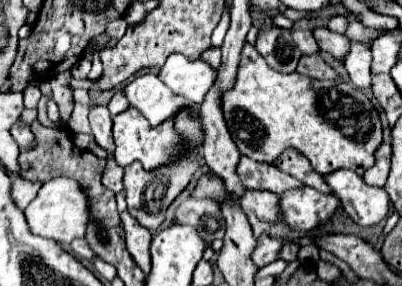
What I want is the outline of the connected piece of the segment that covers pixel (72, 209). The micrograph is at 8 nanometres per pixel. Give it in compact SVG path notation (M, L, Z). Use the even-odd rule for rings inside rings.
M60 176L44 182L38 196L28 204L24 214L34 234L42 238L50 238L58 244L70 244L72 240L86 236L86 228L90 220L90 204L86 192L80 188L80 182Z

